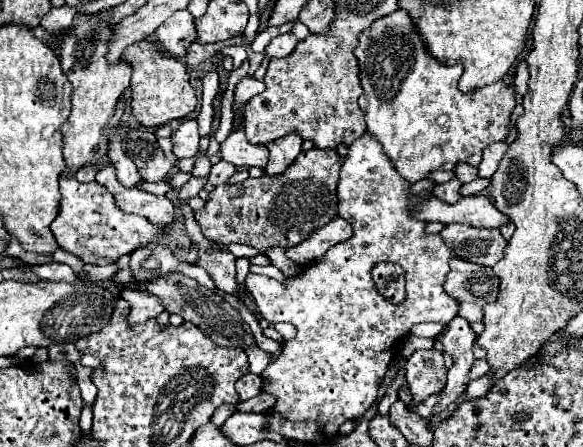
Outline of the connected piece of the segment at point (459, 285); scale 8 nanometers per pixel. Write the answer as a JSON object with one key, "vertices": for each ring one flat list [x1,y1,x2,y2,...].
{"vertices":[[449,258,449,274,445,278,445,292,457,300,459,314,469,322,483,320,483,306,495,302,499,296,499,278,489,266,465,262,461,258]]}

